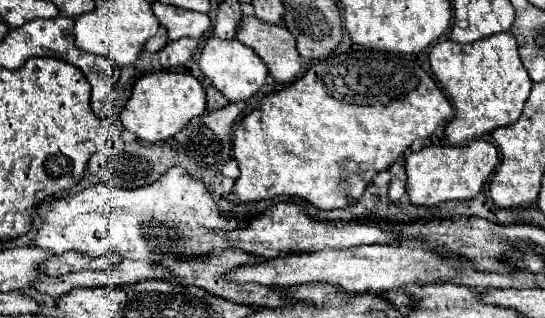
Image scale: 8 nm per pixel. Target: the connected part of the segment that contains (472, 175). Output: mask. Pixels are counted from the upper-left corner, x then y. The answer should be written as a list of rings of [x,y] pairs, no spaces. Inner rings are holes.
[[[471,141],[461,147],[431,145],[417,153],[407,155],[407,195],[413,205],[437,205],[441,201],[469,201],[473,199],[487,177],[495,171],[499,163],[499,153],[495,145],[487,141]]]

